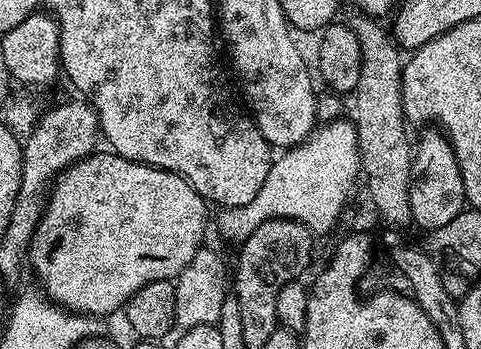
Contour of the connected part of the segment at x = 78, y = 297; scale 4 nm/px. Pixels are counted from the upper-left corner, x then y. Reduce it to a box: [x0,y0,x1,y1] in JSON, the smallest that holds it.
[30,153,210,317]

